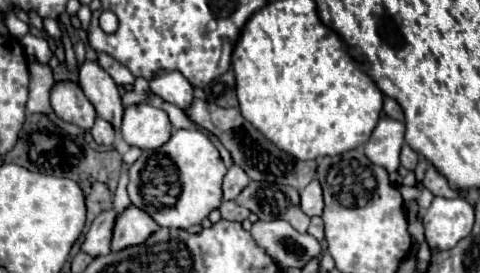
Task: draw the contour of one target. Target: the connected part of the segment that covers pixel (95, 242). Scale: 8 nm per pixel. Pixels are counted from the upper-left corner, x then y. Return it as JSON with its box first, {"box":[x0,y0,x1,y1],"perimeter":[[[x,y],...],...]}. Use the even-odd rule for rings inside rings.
{"box":[81,209,117,257],"perimeter":[[[107,209],[107,211],[99,213],[95,217],[95,221],[91,223],[91,227],[89,227],[87,235],[85,235],[85,241],[81,243],[81,251],[89,253],[91,257],[111,253],[109,245],[111,245],[111,231],[113,231],[115,217],[117,217],[115,209]]]}

